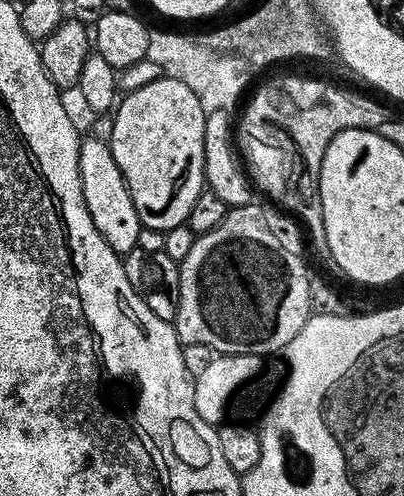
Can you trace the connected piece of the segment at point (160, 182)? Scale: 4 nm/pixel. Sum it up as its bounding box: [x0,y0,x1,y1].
[110,76,205,230]

